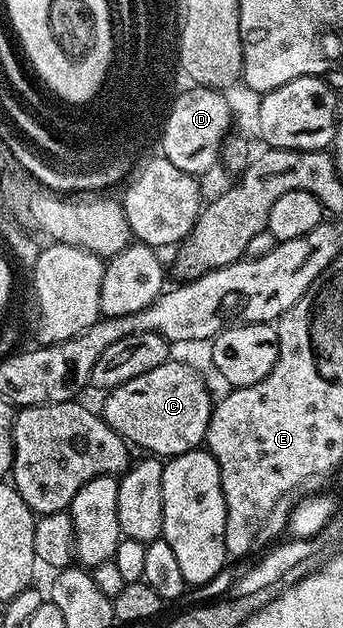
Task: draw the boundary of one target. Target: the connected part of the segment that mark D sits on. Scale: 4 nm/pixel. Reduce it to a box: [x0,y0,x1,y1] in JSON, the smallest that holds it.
[160,86,234,174]

